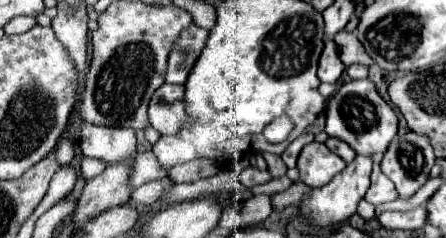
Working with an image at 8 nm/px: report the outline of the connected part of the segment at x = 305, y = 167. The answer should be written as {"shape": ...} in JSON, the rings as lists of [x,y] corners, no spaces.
{"shape":[[[310,142],[302,148],[296,168],[300,170],[300,180],[312,188],[328,184],[338,172],[346,168],[346,162],[338,154],[330,152],[326,144]]]}

